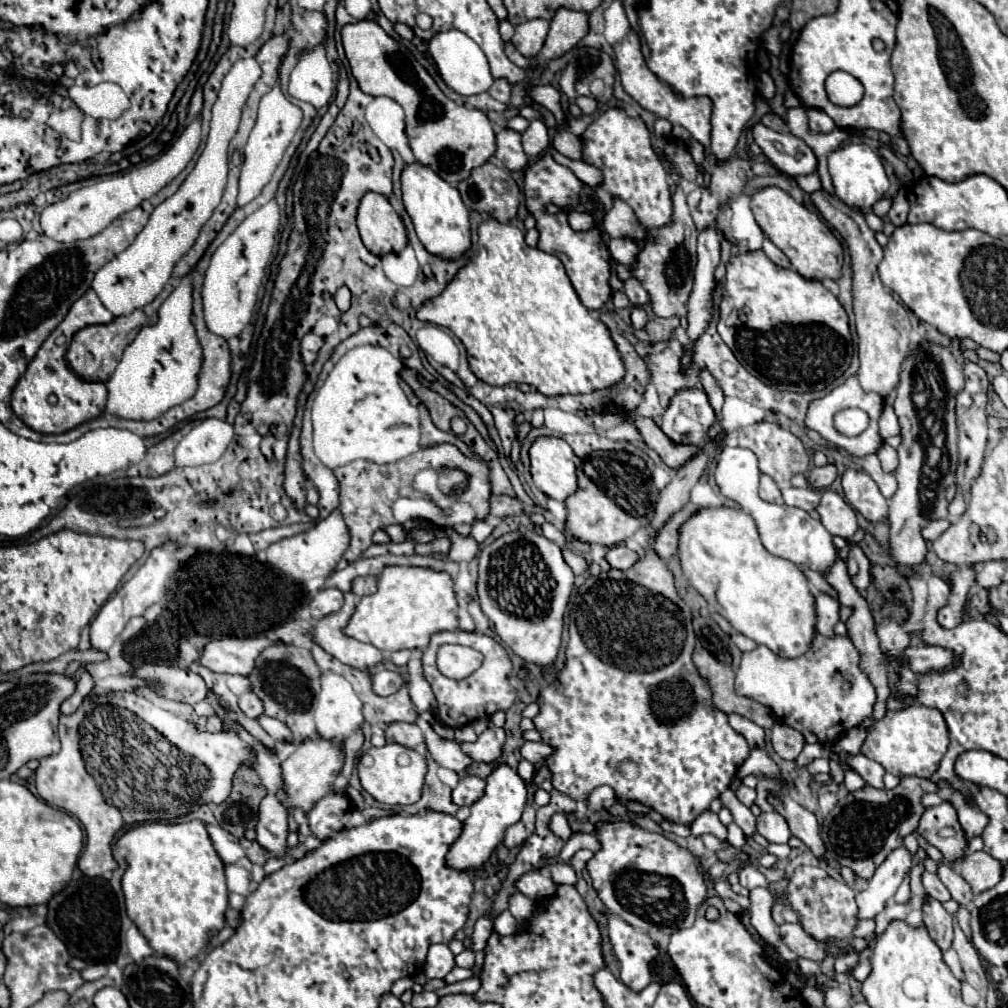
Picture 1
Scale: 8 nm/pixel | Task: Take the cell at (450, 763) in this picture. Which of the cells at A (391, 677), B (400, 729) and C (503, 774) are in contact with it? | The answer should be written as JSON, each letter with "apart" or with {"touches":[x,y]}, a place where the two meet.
{"A":"apart","B":{"touches":[423,739]},"C":"apart"}

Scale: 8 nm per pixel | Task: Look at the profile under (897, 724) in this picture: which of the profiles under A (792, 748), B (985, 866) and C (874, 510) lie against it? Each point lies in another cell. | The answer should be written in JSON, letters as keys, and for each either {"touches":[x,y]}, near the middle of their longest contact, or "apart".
{"A":"apart","B":"apart","C":"apart"}

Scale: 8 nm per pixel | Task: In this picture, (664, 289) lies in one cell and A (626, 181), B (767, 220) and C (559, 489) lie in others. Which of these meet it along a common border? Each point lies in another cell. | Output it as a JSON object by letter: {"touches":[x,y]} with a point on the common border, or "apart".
{"A":{"touches":[669,222]},"B":"apart","C":"apart"}

